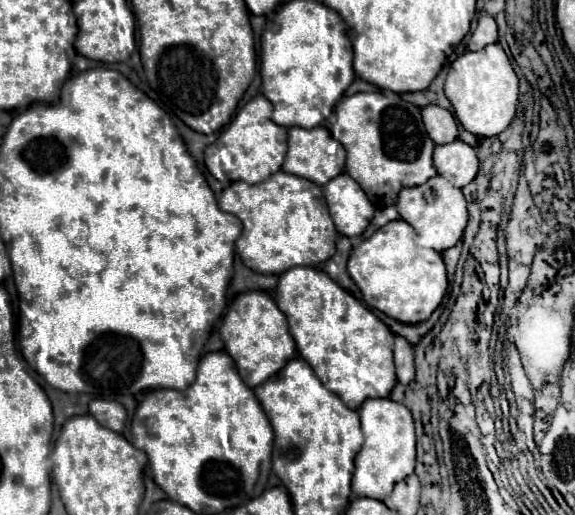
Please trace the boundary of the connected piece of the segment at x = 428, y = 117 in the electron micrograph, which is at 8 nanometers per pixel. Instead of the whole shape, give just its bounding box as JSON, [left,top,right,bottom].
[422,105,458,145]

